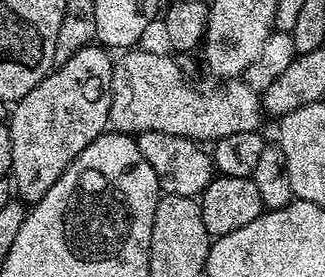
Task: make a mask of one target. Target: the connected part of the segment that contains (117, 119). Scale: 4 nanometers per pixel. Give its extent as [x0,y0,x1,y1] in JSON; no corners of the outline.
[109,49,264,141]

